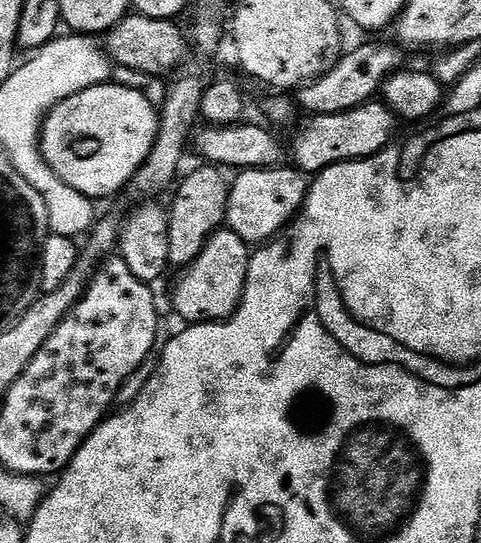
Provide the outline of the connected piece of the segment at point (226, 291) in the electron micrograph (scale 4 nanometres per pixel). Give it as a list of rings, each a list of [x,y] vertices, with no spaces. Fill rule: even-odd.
[[[222,226],[212,233],[204,243],[204,249],[199,252],[192,263],[183,269],[184,277],[176,284],[172,292],[172,304],[182,319],[191,321],[195,318],[200,322],[219,322],[228,320],[240,309],[240,299],[244,297],[244,287],[248,281],[248,262],[250,259],[250,246],[238,234],[234,234],[231,228]]]

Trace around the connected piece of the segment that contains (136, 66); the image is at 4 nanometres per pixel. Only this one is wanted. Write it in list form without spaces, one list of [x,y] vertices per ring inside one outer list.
[[[129,14],[103,37],[102,44],[113,65],[120,67],[121,64],[122,67],[129,68],[132,72],[141,72],[144,76],[164,76],[172,71],[175,73],[181,67],[179,64],[183,62],[184,55],[190,52],[185,29],[183,32],[176,23],[175,19],[163,20]]]

